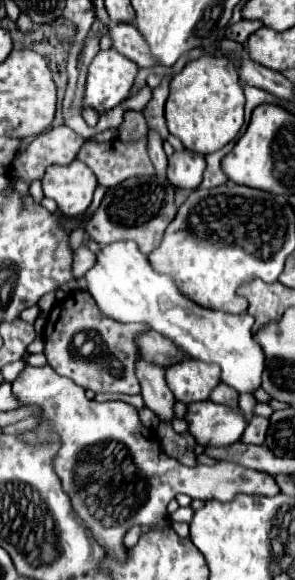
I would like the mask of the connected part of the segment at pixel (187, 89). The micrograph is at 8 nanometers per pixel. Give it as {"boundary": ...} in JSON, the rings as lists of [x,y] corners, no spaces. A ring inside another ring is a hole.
{"boundary":[[[199,57],[171,79],[165,117],[169,133],[179,137],[185,149],[207,155],[233,141],[243,127],[245,95],[235,65],[227,57]]]}

